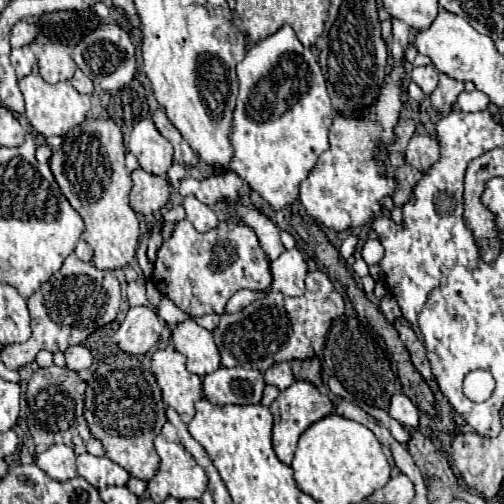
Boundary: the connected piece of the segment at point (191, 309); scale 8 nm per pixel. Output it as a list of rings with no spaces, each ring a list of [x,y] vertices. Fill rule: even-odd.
[[[182,220],[158,250],[152,282],[182,312],[204,316],[212,312],[224,314],[230,296],[242,288],[266,290],[272,284],[272,274],[270,262],[250,226],[242,226],[242,222],[220,222],[218,228],[200,234],[188,220]]]

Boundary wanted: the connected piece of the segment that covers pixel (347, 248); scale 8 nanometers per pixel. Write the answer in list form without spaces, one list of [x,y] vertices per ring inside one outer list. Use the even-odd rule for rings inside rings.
[[[353,235],[347,237],[339,249],[340,255],[347,260],[350,256],[353,255],[356,247],[358,245],[358,239]]]

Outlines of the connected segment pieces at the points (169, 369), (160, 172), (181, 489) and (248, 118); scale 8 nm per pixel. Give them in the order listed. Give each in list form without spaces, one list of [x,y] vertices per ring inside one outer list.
[[[174,348],[156,350],[152,356],[152,374],[158,380],[164,402],[180,416],[192,418],[194,404],[202,398],[202,382],[196,374],[188,374],[186,356]]]
[[[150,118],[140,120],[128,138],[128,150],[138,158],[140,166],[154,176],[166,176],[172,166],[172,146],[170,142],[156,130]]]
[[[156,436],[154,448],[160,456],[160,470],[148,482],[150,498],[154,502],[164,502],[168,496],[178,500],[200,498],[208,478],[192,454],[180,442],[168,442],[162,436]]]
[[[282,26],[276,34],[256,42],[238,64],[238,82],[240,92],[232,116],[232,132],[230,144],[234,148],[234,156],[228,166],[212,168],[214,174],[234,172],[248,186],[258,192],[272,210],[284,210],[298,200],[300,184],[308,178],[310,170],[314,170],[316,160],[322,152],[328,150],[328,130],[332,126],[334,110],[326,90],[326,78],[318,66],[316,56],[300,44],[294,30],[290,26]]]

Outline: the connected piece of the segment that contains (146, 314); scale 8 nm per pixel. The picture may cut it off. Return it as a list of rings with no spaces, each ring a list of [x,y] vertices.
[[[152,306],[130,308],[124,322],[114,334],[116,344],[126,354],[146,354],[158,340],[162,332],[162,322]]]

